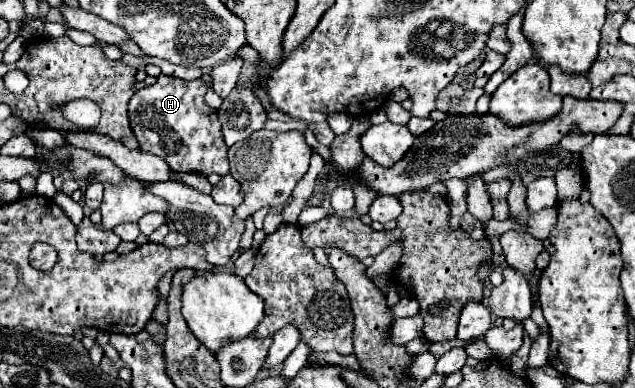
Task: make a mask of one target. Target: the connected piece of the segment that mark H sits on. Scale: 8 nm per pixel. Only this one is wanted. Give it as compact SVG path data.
M160 75L156 85L136 91L128 103L128 117L140 151L162 157L170 169L182 173L228 175L228 147L220 133L222 125L218 113L206 105L204 95L206 83L202 79L182 81L168 75Z

